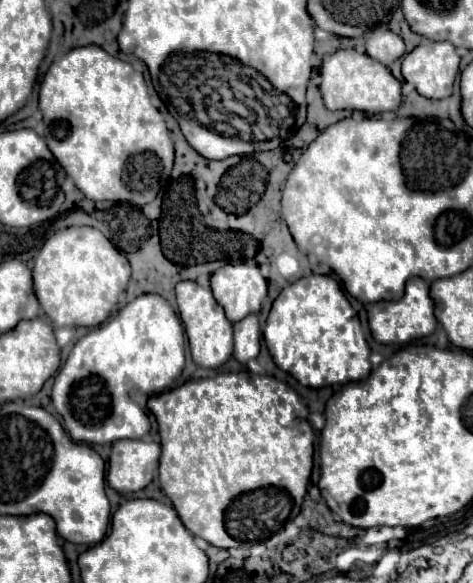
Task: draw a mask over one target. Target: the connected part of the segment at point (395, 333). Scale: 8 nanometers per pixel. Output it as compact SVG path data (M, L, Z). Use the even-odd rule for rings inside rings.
M413 277L407 281L405 295L399 301L379 301L367 305L369 313L369 329L373 339L379 343L407 343L413 339L427 337L435 331L437 319L433 315L433 299L429 297L429 283L421 277Z

